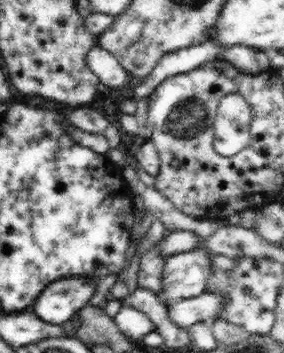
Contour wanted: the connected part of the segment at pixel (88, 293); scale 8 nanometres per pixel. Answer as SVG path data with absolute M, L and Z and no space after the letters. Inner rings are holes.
M75 276L49 283L35 299L31 311L35 312L39 319L55 325L73 320L77 311L83 309L95 295L100 278Z

